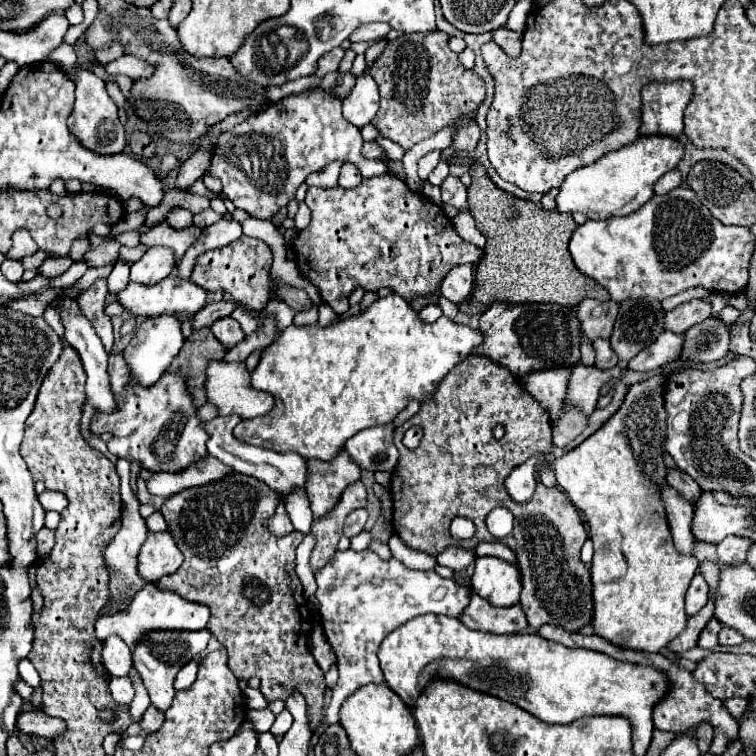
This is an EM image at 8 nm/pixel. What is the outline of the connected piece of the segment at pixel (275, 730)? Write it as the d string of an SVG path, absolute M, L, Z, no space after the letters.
M284 709L279 715L276 716L274 725L272 725L272 735L284 735L288 731L288 727L291 727L293 720L291 720L291 714L287 709Z

